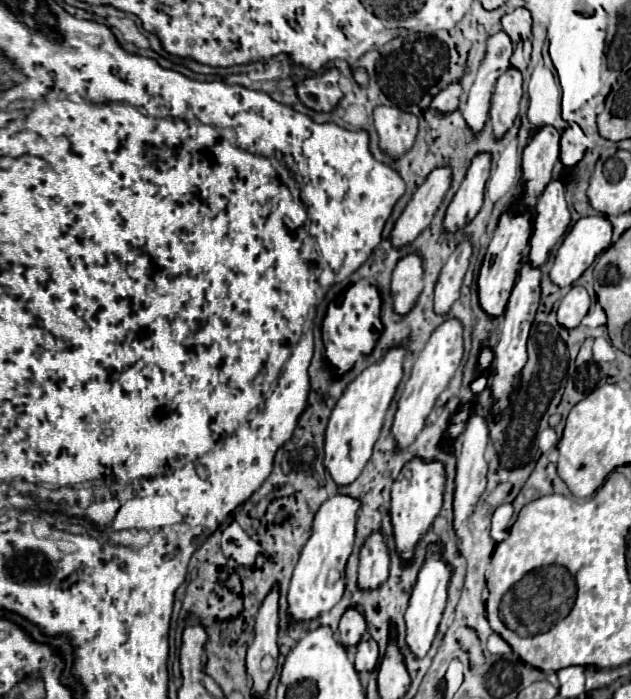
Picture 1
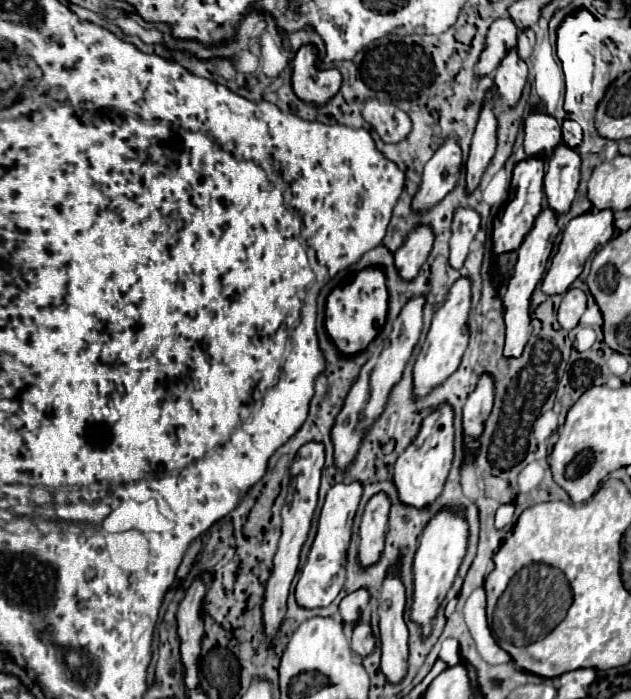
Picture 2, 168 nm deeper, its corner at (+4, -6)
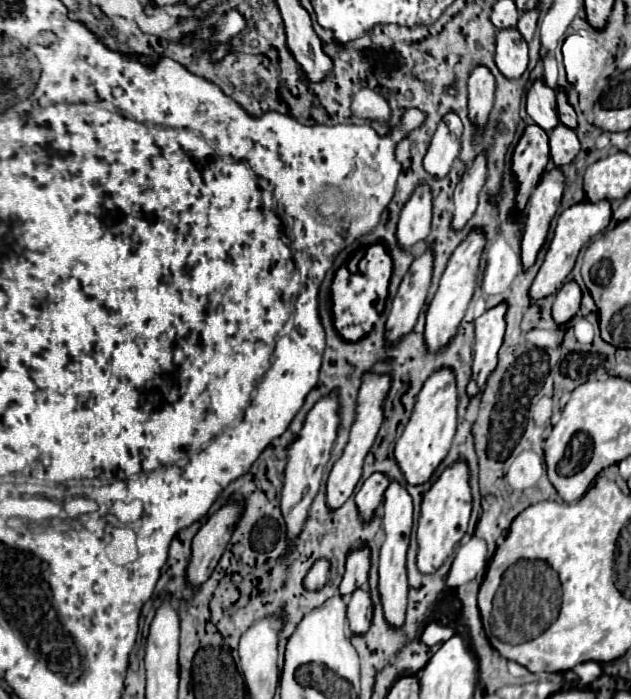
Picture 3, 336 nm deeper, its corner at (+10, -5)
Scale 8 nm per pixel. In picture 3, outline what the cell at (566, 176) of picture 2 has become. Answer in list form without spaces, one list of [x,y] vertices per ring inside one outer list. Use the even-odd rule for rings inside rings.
[[[558,125],[548,133],[548,137],[550,137],[550,159],[554,167],[570,165],[580,151],[580,141],[576,133],[564,125]]]

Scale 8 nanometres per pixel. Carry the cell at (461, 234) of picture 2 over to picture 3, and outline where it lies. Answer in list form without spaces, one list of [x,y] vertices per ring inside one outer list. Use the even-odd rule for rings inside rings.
[[[478,155],[474,165],[462,175],[460,183],[454,189],[454,213],[452,213],[452,227],[462,231],[466,223],[474,217],[478,193],[486,181],[486,157]]]

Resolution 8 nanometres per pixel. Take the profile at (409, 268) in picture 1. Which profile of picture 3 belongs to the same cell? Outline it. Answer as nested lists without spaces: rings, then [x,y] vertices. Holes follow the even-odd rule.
[[[428,185],[416,187],[412,197],[406,201],[400,221],[396,239],[402,249],[410,249],[418,241],[424,241],[430,233],[430,221],[432,221],[432,195]]]

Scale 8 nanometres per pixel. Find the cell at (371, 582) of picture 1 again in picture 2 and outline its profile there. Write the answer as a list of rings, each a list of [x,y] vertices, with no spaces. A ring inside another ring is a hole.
[[[378,492],[368,500],[360,524],[360,564],[372,564],[380,560],[380,552],[384,550],[388,510],[390,500],[384,492]]]

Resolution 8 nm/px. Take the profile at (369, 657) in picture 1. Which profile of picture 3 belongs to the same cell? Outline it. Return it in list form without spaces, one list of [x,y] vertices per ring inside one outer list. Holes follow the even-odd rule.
[[[356,589],[348,601],[348,623],[354,635],[364,635],[372,621],[372,601],[370,593],[364,589]]]

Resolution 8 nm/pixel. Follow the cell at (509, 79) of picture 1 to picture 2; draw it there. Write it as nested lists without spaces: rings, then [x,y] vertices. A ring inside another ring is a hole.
[[[512,48],[500,60],[498,68],[492,72],[492,78],[498,94],[502,94],[510,104],[516,104],[528,80],[528,64],[518,56],[518,50]]]

